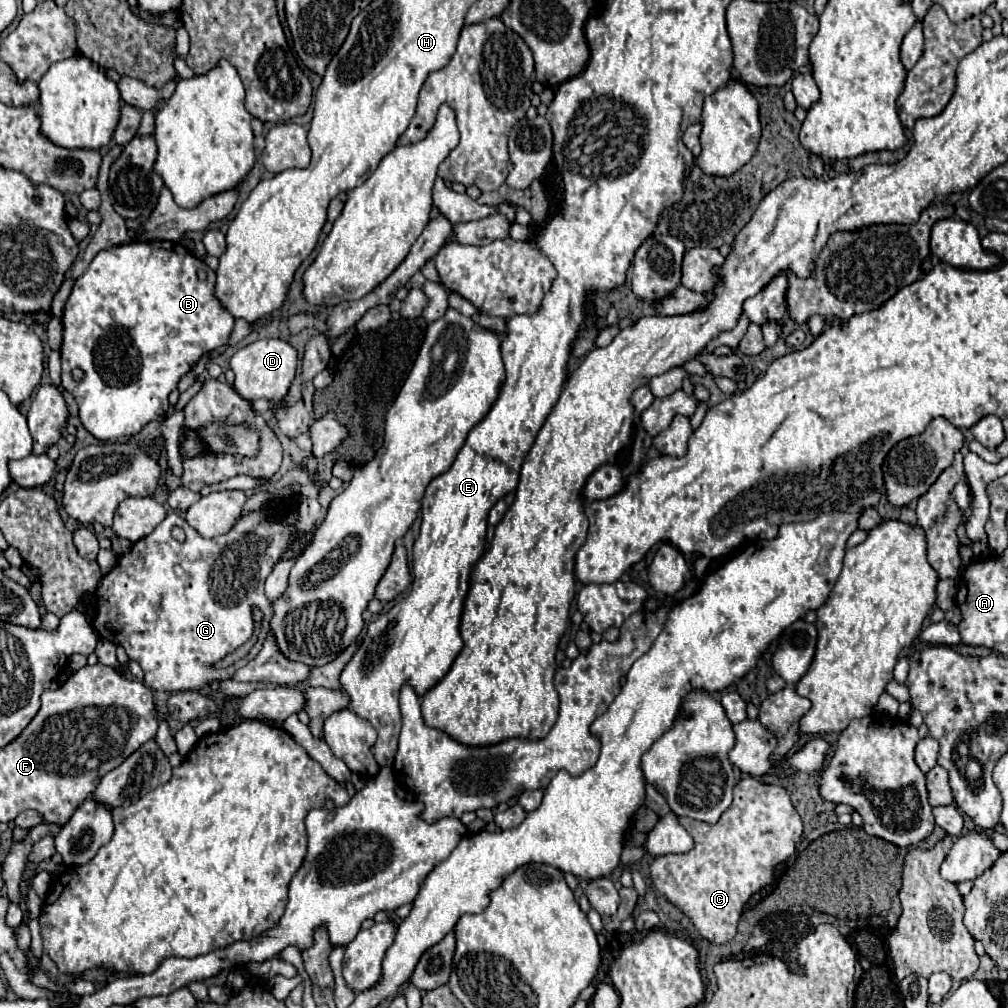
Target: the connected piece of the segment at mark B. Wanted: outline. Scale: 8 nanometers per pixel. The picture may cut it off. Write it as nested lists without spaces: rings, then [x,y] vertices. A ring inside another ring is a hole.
[[[132,241],[126,245],[104,249],[92,259],[86,273],[76,279],[74,289],[68,297],[68,303],[64,307],[64,315],[62,315],[62,323],[64,323],[64,341],[62,341],[62,349],[60,349],[60,353],[62,353],[62,385],[68,393],[74,395],[78,409],[80,409],[80,419],[82,419],[82,423],[90,435],[94,435],[100,441],[114,441],[120,437],[136,435],[150,421],[164,417],[170,409],[168,395],[176,389],[180,377],[184,373],[188,373],[204,353],[210,353],[210,351],[214,351],[226,343],[226,339],[234,327],[234,319],[230,317],[230,313],[226,313],[226,309],[222,309],[222,305],[218,305],[218,299],[214,299],[214,279],[216,279],[216,275],[206,263],[196,259],[184,245],[174,243],[174,241],[140,241],[140,243]],[[198,269],[204,269],[208,273],[206,281],[198,279],[198,275],[196,275]],[[106,341],[110,343],[112,353],[106,353]],[[76,367],[84,371],[84,377],[80,381],[76,381],[72,377],[72,369],[76,369]]]

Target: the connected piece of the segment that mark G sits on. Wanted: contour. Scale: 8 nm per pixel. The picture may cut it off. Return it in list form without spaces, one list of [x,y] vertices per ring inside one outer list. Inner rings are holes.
[[[170,511],[168,517],[148,537],[140,539],[130,547],[130,551],[120,555],[112,571],[100,579],[100,585],[96,589],[98,605],[96,617],[92,619],[92,627],[100,635],[100,639],[124,647],[128,657],[144,669],[144,685],[154,691],[176,693],[200,689],[214,679],[228,679],[236,669],[240,669],[260,653],[262,641],[266,639],[272,617],[270,603],[264,595],[266,577],[282,559],[286,547],[294,551],[294,557],[300,557],[310,539],[312,533],[296,531],[294,527],[284,525],[280,519],[272,517],[268,511],[242,513],[242,517],[234,523],[234,527],[228,533],[204,539],[196,529],[192,529],[186,523],[186,519],[182,519],[176,511]],[[174,525],[180,525],[186,533],[186,539],[182,543],[178,543],[170,535]],[[254,605],[260,607],[260,611],[264,611],[264,623],[260,631],[254,631]],[[250,639],[254,639],[254,645],[250,647],[250,653],[244,659],[228,667],[218,667],[218,661],[234,653]]]

